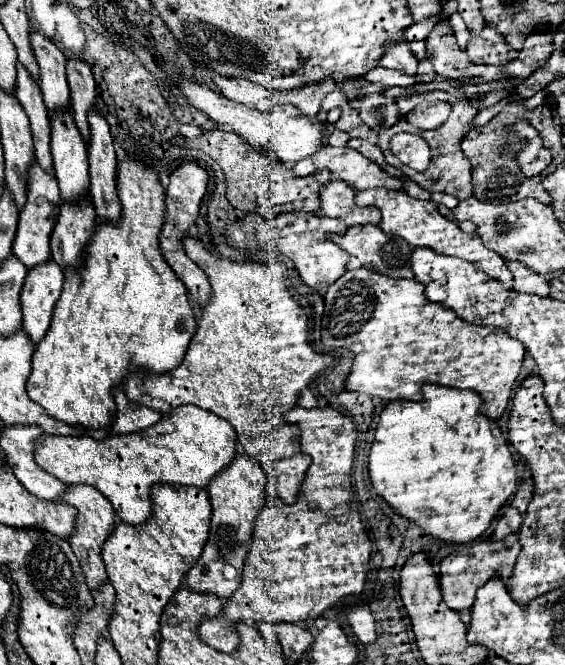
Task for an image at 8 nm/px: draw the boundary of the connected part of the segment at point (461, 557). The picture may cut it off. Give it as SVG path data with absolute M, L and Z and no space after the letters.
M510 534L510 536L506 536L500 542L492 542L492 540L474 542L470 548L444 558L440 562L440 590L442 590L442 598L448 604L448 608L452 608L456 612L470 610L472 604L474 604L476 590L482 584L486 584L486 580L498 576L500 580L506 582L510 578L518 554L520 554L518 536L516 534Z

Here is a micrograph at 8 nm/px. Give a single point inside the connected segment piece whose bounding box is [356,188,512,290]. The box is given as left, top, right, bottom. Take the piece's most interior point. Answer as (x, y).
(419, 223)

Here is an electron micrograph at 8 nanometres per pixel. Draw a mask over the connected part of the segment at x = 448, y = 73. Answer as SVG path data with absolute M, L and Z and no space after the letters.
M438 22L426 38L426 48L428 48L426 58L432 62L434 72L442 78L460 80L464 84L468 84L470 78L480 78L480 80L472 80L476 84L512 78L512 76L506 76L498 66L476 66L476 64L472 64L468 60L466 52L460 50L460 46L456 44L456 38L452 34L450 24Z

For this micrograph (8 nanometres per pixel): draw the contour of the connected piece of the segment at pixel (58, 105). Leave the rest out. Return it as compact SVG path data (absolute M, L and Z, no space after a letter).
M32 30L30 32L32 52L40 66L40 88L44 94L44 102L50 112L62 110L70 104L70 88L66 82L66 58L60 48L48 40L44 34Z

